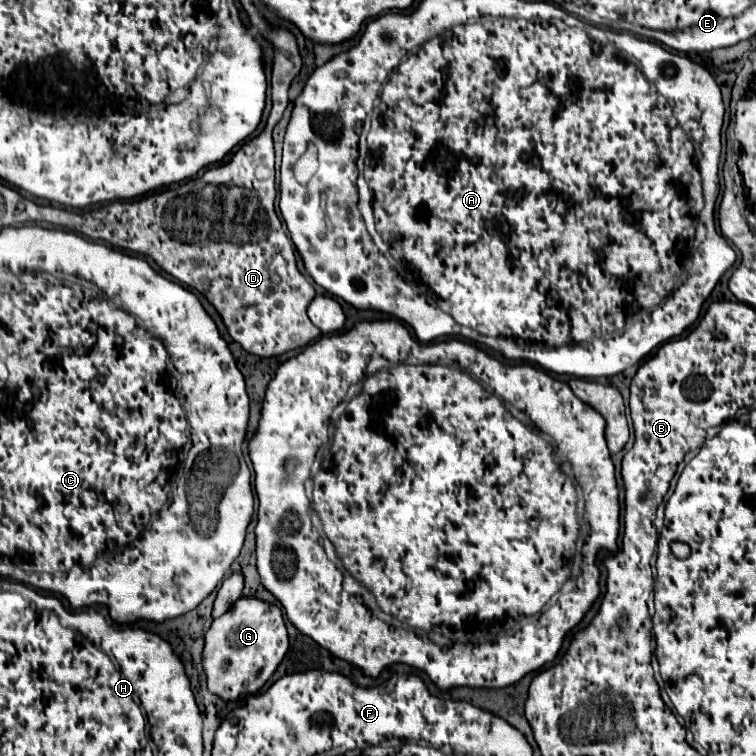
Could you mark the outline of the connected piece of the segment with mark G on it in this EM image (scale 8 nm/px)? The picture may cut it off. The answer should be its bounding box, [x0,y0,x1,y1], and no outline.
[202,596,288,700]

